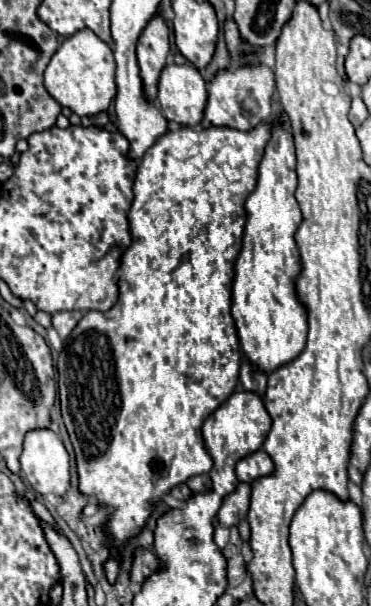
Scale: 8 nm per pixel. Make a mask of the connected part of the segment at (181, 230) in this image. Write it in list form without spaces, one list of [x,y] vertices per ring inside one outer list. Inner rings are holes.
[[[261,121],[251,131],[239,131],[231,127],[207,127],[203,131],[193,131],[189,127],[173,127],[165,135],[161,135],[153,147],[145,151],[145,155],[139,159],[137,177],[133,185],[135,199],[129,209],[129,229],[131,229],[133,243],[121,257],[119,299],[107,313],[93,313],[93,311],[85,313],[83,319],[77,323],[77,327],[67,337],[65,349],[59,353],[57,375],[59,375],[59,393],[61,393],[61,413],[63,413],[63,421],[69,431],[71,443],[77,453],[79,491],[85,495],[95,495],[101,507],[115,507],[113,513],[107,515],[107,531],[113,535],[115,545],[125,545],[131,537],[135,537],[147,523],[151,505],[161,501],[161,497],[167,495],[175,485],[185,483],[193,475],[209,473],[209,469],[213,467],[211,457],[207,455],[207,449],[203,447],[201,427],[205,419],[215,411],[215,407],[219,407],[235,391],[239,383],[241,351],[239,351],[235,321],[229,319],[231,283],[233,283],[235,259],[241,251],[241,243],[243,243],[241,239],[243,239],[243,229],[247,221],[245,201],[249,193],[255,189],[257,167],[263,157],[263,149],[267,141],[271,139],[273,127],[275,127],[273,121]],[[109,343],[111,343],[111,355],[113,355],[115,369],[111,369],[111,363],[109,363]],[[195,367],[205,367],[203,379],[197,379],[191,375]]]

